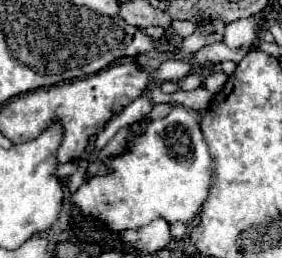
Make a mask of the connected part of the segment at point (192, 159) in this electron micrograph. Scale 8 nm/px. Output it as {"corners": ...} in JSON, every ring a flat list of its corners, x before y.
{"corners":[[173,106,169,116,149,122,143,136,135,136,129,142,129,148,125,150,125,154,111,160,109,166,111,166,109,176,97,176,97,178,85,180,81,188,71,196,71,202,77,204,83,210,83,214,99,218,115,232,145,226,159,216,165,218,169,224,177,220,185,224,191,222,201,212,203,200,207,198,211,178,213,178,213,160,199,128,199,114,183,106]]}

